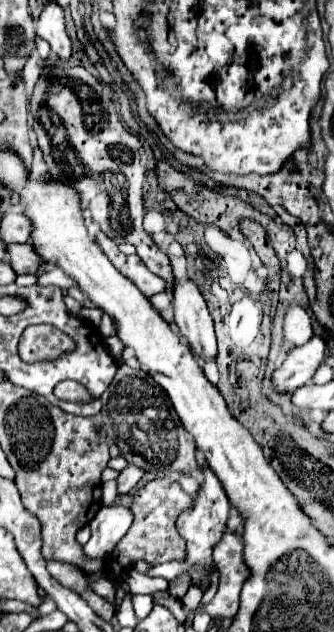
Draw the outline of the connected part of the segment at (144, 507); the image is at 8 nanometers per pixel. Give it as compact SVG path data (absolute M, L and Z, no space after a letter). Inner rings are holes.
M156 478L150 480L146 486L142 486L134 496L132 496L132 512L134 512L134 522L128 530L128 534L118 542L114 552L108 556L110 568L106 570L110 578L120 580L136 560L146 560L150 564L162 564L168 560L180 560L186 556L186 542L184 538L176 532L176 518L182 510L190 508L192 498L186 494L178 482L170 478Z

